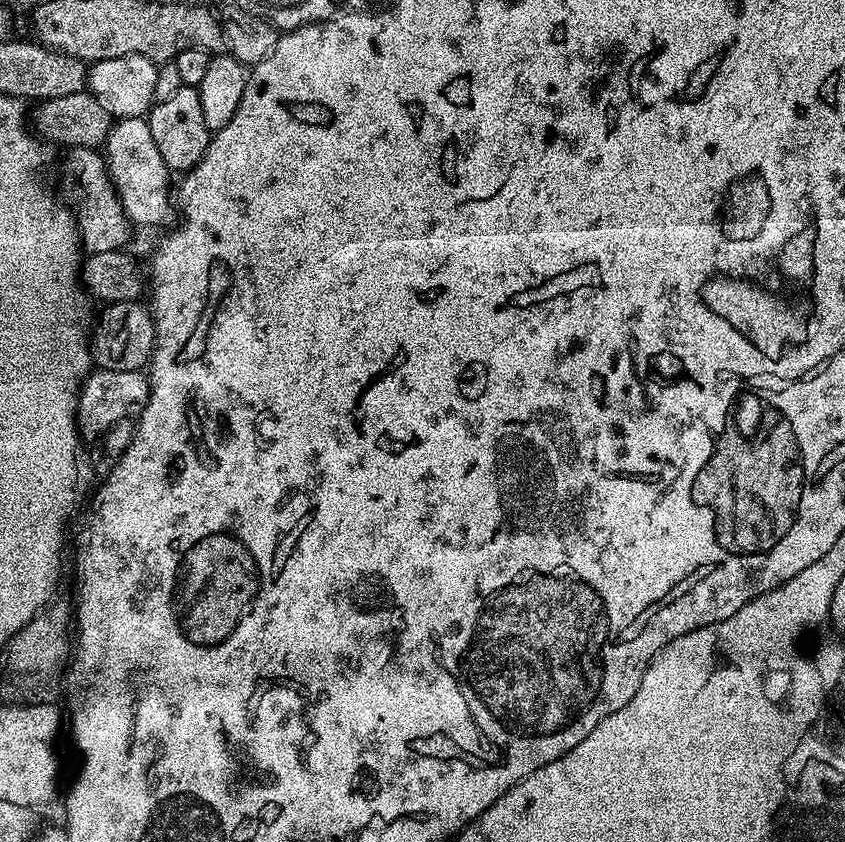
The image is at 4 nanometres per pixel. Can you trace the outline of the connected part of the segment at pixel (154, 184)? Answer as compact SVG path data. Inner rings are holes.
M130 116L126 122L113 123L106 143L106 159L108 173L112 176L116 192L133 225L164 224L171 218L174 200L168 197L170 170L162 154L158 154L154 134L150 134L147 122L142 122L141 117Z

